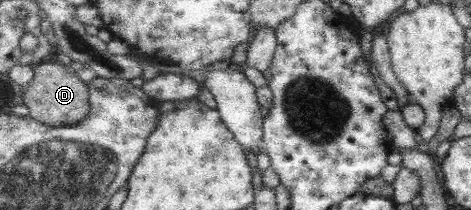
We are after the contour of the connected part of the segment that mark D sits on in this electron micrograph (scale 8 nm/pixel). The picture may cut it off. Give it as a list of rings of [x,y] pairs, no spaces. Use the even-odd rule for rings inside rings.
[[[52,60],[34,65],[36,76],[30,85],[23,91],[23,104],[29,109],[29,116],[60,128],[62,126],[74,126],[86,120],[90,114],[89,88],[86,82],[82,82],[68,65],[55,64]]]

